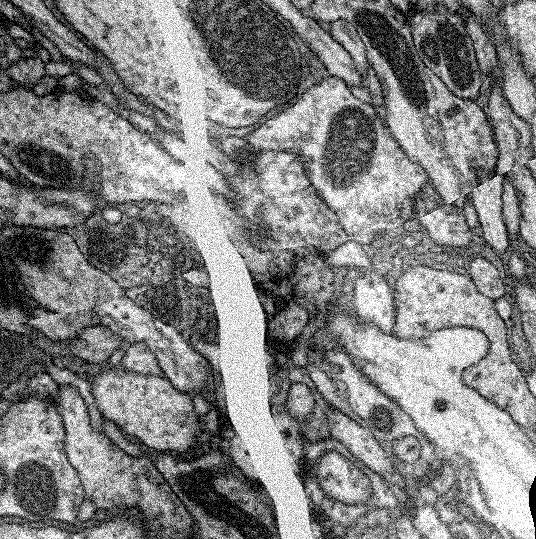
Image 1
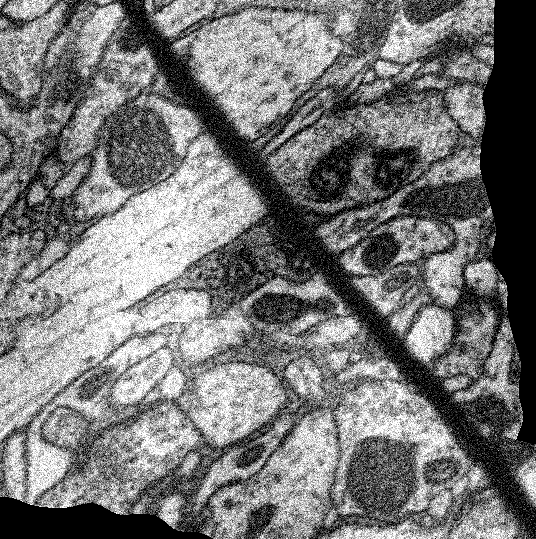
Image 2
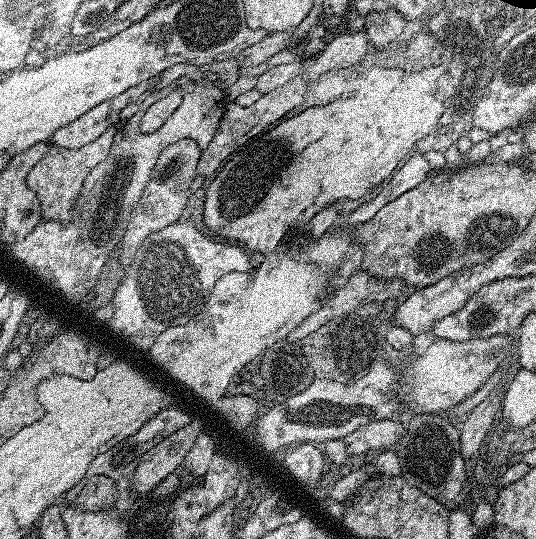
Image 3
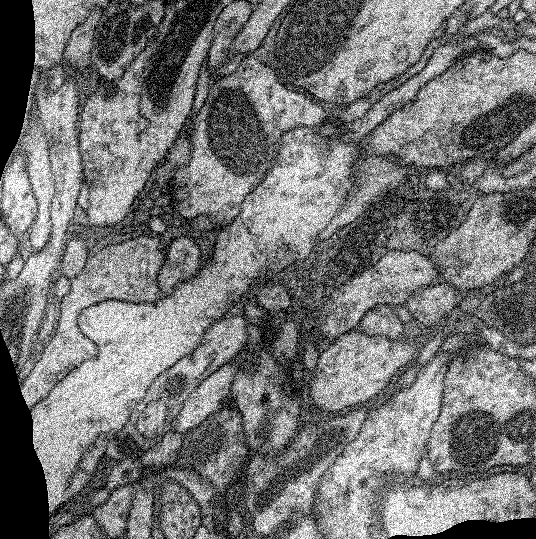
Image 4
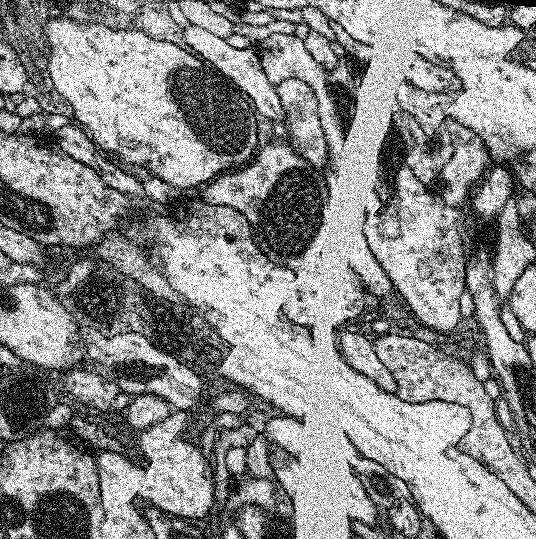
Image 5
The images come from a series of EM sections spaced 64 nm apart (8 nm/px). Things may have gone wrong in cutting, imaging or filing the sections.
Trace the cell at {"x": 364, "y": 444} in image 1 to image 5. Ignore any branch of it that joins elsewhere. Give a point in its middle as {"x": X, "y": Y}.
{"x": 293, "y": 480}

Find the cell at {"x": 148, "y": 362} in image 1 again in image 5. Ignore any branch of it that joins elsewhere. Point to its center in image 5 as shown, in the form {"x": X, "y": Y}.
{"x": 149, "y": 409}

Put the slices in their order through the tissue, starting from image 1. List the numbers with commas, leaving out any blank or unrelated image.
1, 4, 5, 3, 2

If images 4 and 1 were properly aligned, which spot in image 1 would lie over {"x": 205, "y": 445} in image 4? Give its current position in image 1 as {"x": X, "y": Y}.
{"x": 346, "y": 479}

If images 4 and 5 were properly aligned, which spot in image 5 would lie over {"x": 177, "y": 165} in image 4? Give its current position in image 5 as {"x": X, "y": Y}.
{"x": 362, "y": 266}

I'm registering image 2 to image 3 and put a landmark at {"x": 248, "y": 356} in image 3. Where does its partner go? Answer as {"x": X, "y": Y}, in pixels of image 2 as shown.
{"x": 199, "y": 252}

